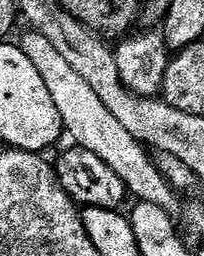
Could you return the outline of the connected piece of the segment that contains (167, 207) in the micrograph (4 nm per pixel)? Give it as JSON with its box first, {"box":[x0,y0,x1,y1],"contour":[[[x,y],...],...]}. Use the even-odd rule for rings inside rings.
{"box":[21,29,180,215],"contour":[[[28,29],[26,33],[21,40],[22,50],[45,80],[45,85],[53,96],[53,102],[57,104],[66,137],[71,137],[70,141],[82,150],[93,152],[93,156],[105,160],[105,164],[109,164],[109,168],[113,168],[113,172],[121,176],[128,191],[132,195],[136,194],[139,202],[152,202],[161,207],[166,214],[178,215],[180,195],[172,190],[170,184],[161,176],[152,155],[146,154],[148,151],[144,143],[125,132],[125,128],[115,119],[113,112],[109,112],[109,108],[101,104],[93,88],[89,88],[88,82],[61,57],[61,52],[57,52],[57,48],[49,44],[49,40],[45,40],[45,36],[33,29]]]}

